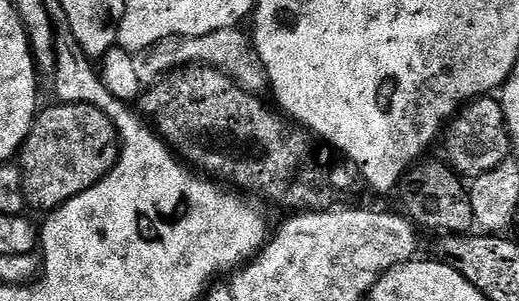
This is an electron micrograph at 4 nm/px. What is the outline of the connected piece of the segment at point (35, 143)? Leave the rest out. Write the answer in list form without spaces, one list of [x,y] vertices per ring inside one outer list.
[[[59,103],[43,106],[35,114],[20,152],[26,202],[49,213],[72,197],[101,181],[118,158],[120,140],[114,123],[90,103]]]

